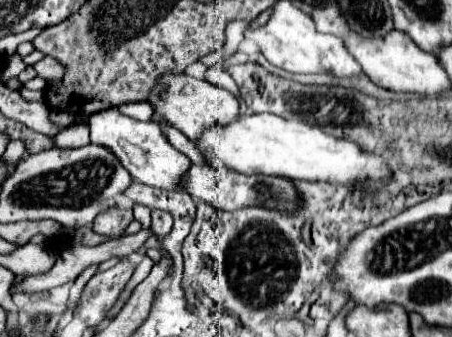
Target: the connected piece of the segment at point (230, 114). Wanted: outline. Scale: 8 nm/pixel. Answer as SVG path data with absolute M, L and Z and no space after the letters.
M164 74L158 78L158 86L162 88L160 92L156 90L156 86L152 88L148 102L154 106L154 112L158 118L162 118L168 126L174 126L178 130L182 130L190 140L196 140L206 126L212 124L230 124L234 122L240 112L238 112L238 100L224 88L218 88L206 80L196 80L188 74Z

